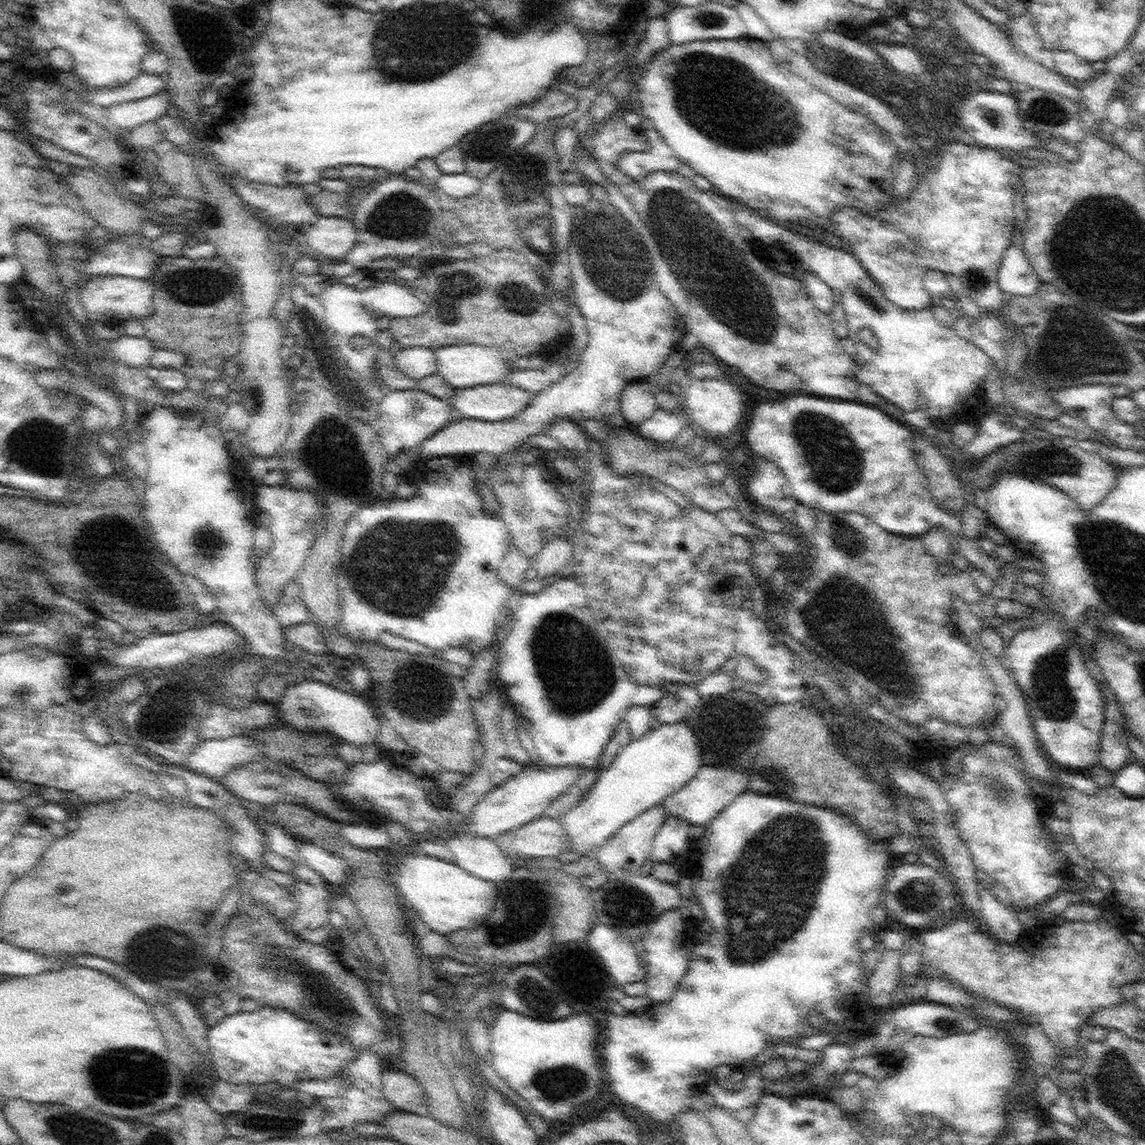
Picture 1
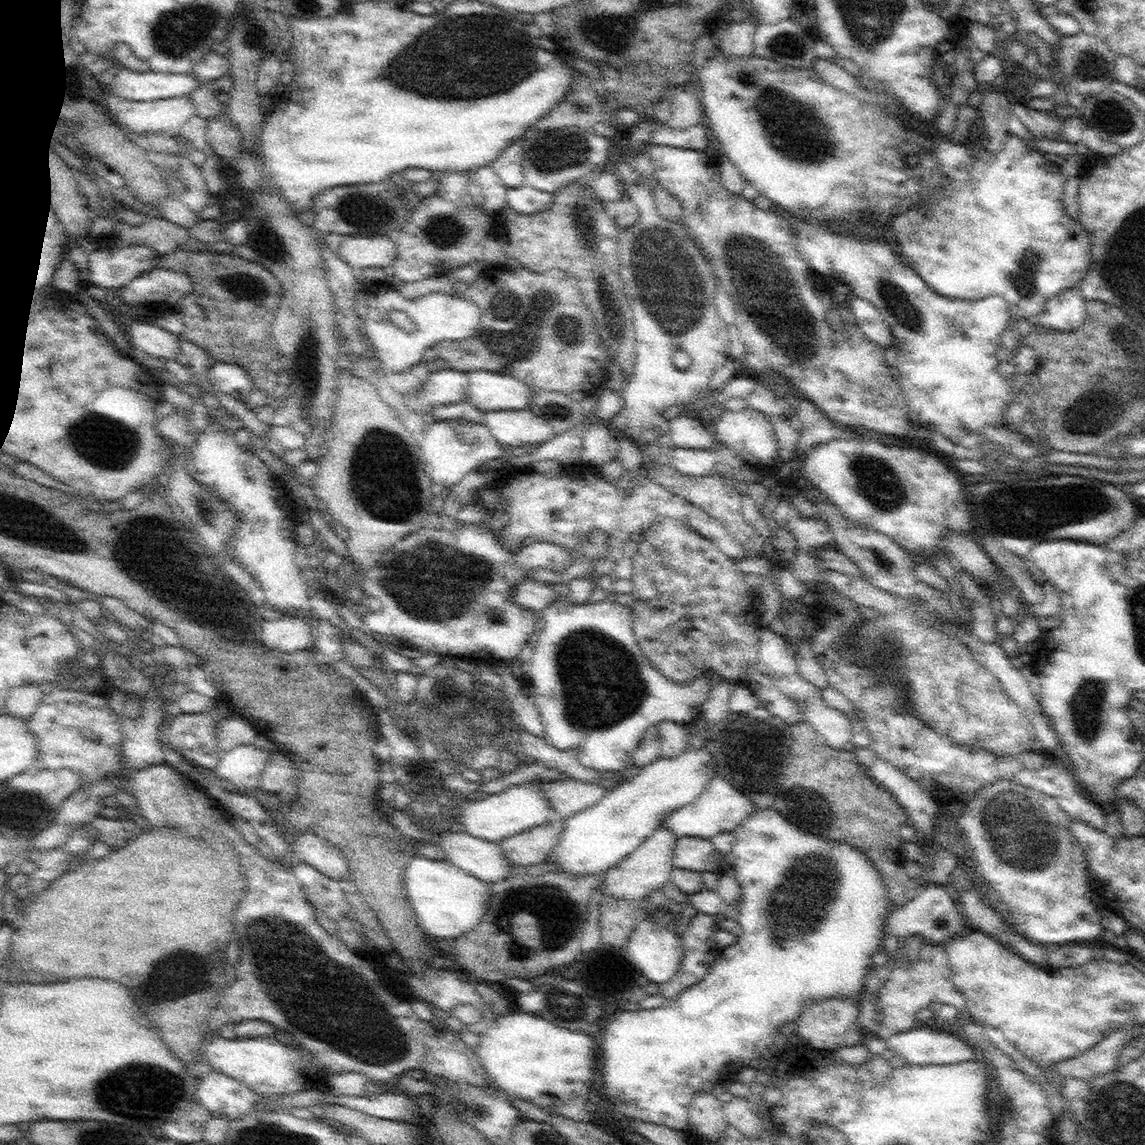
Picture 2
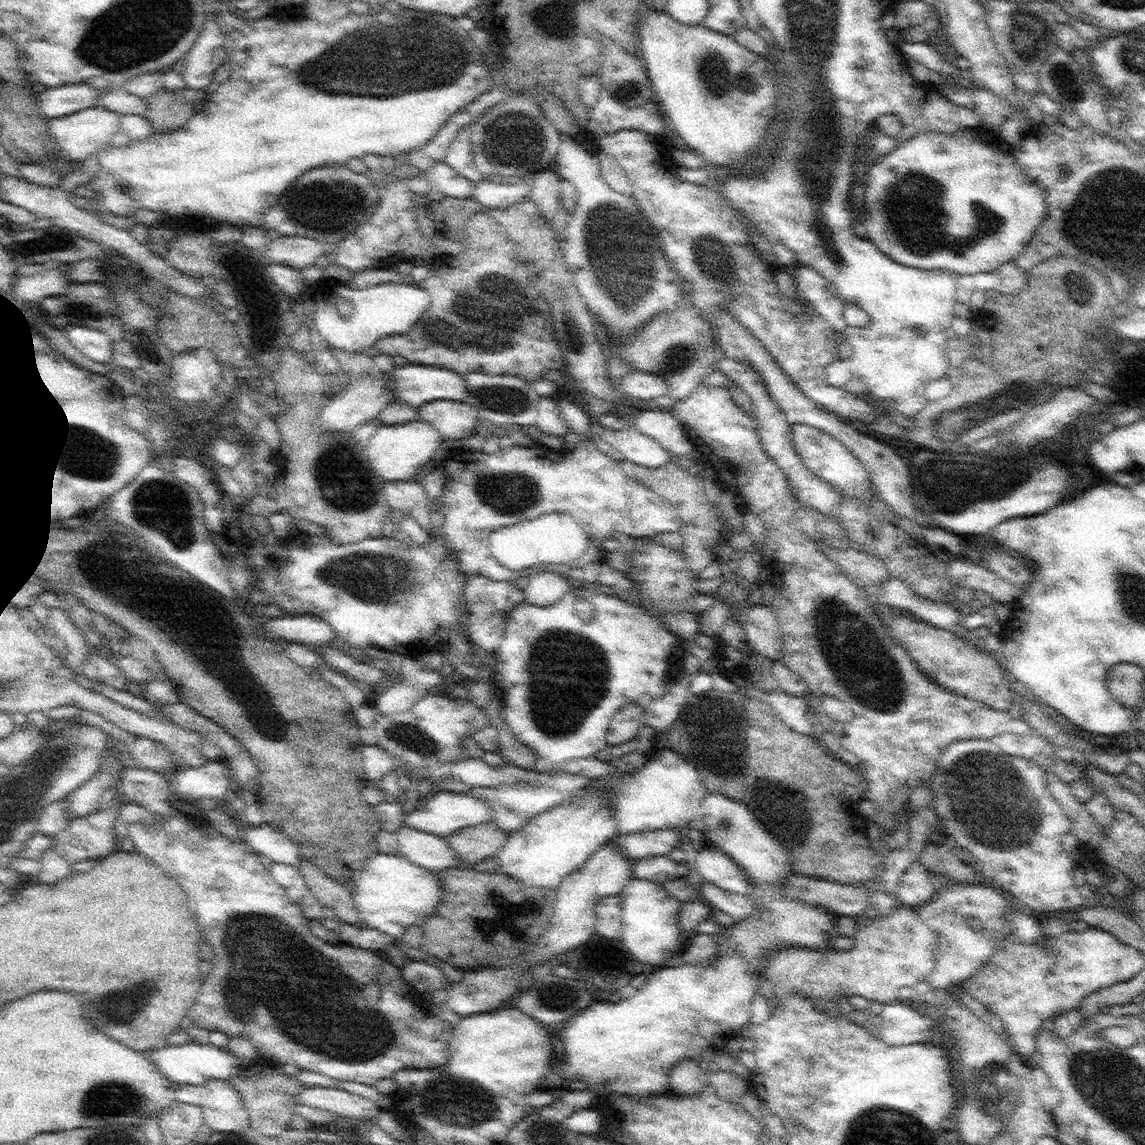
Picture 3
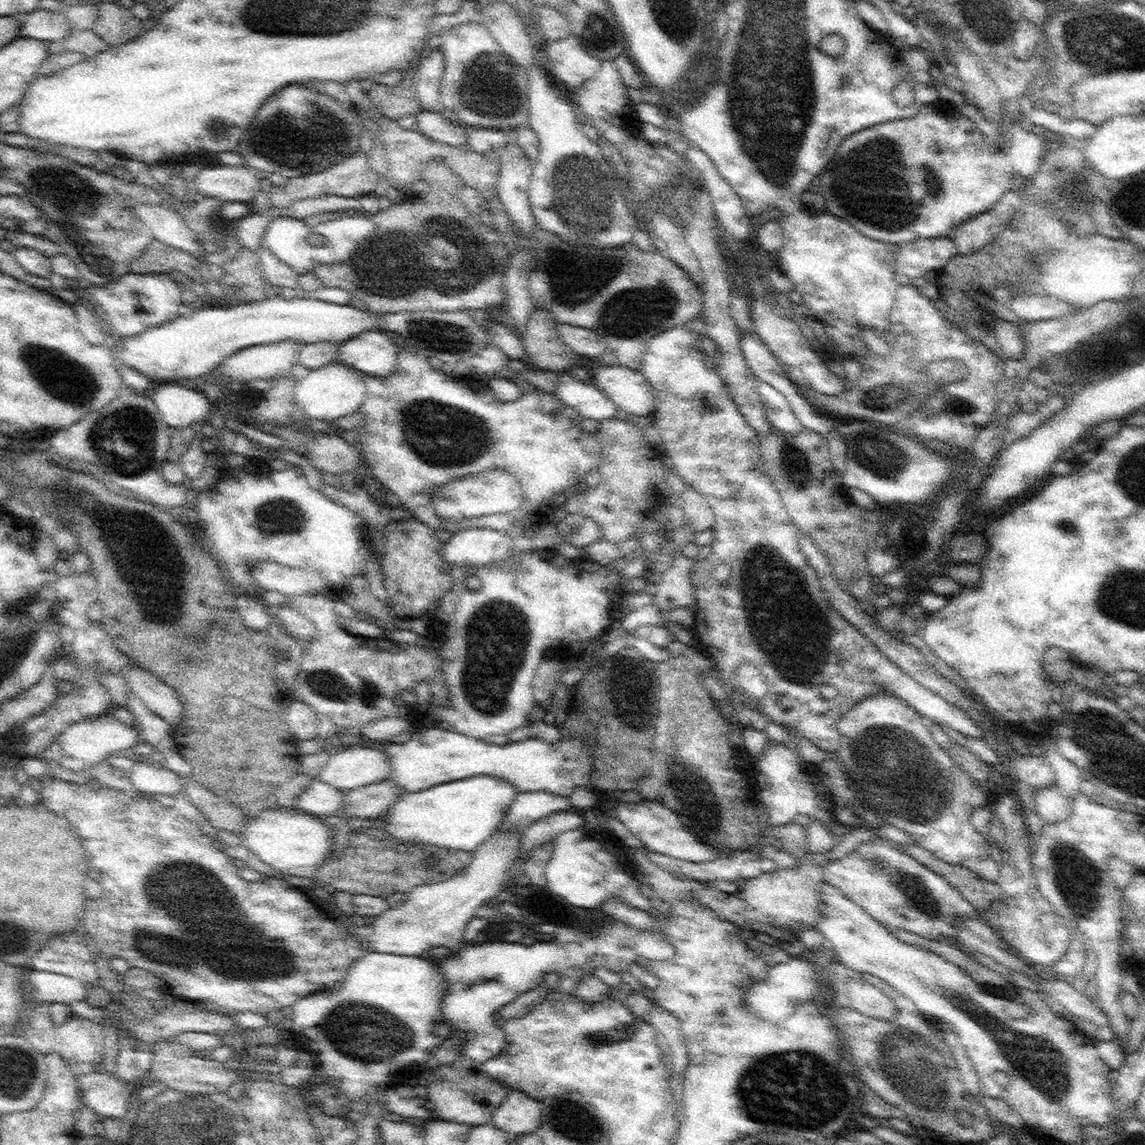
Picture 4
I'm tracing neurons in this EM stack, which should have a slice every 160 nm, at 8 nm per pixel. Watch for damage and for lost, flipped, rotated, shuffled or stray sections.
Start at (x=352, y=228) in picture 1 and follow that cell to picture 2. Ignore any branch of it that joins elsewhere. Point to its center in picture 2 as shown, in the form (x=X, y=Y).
(x=362, y=251)

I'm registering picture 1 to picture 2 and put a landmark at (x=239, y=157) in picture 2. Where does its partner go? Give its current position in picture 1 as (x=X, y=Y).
(x=186, y=162)

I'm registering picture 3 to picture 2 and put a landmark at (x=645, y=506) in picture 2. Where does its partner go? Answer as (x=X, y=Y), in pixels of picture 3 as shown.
(x=605, y=490)

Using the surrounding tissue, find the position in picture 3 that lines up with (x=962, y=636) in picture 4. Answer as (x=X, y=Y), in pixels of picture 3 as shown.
(x=1044, y=657)

